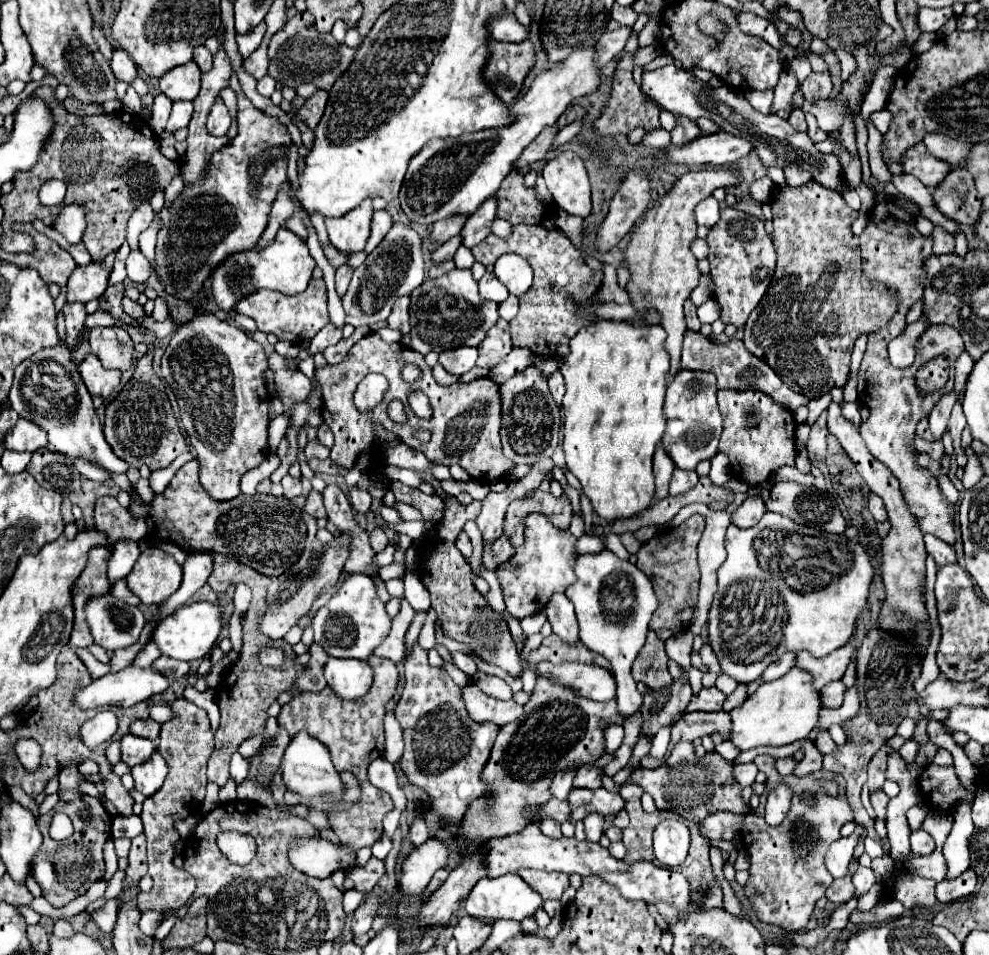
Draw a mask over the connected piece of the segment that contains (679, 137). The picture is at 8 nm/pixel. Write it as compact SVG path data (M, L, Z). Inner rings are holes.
M679 117L679 125L671 131L671 139L677 147L683 147L683 143L691 143L691 139L699 139L699 135L703 133L699 131L697 123L687 117Z

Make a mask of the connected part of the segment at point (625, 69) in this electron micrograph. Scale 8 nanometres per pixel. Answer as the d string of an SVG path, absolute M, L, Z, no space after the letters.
M637 49L631 51L631 53L625 53L615 69L615 75L613 75L613 87L611 87L611 93L609 93L609 99L601 111L601 117L593 123L593 131L597 135L603 135L603 137L615 137L615 135L629 135L633 129L637 127L643 127L645 133L653 131L653 129L659 129L661 123L659 123L659 107L655 103L651 103L639 89L639 85L633 81L633 57L635 57Z

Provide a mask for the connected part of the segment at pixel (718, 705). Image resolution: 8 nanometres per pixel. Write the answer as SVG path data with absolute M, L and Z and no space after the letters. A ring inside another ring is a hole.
M711 687L711 689L701 689L701 693L697 697L691 699L686 709L679 715L679 719L683 714L693 711L721 711L723 709L723 703L725 703L725 695L717 689L717 687Z

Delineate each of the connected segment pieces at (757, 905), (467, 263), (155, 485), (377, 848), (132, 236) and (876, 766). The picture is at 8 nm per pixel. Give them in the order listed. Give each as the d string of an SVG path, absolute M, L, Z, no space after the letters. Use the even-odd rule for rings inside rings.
M817 771L817 773L811 773L807 777L795 777L795 775L787 775L783 777L783 781L777 781L777 783L783 783L787 787L793 789L793 799L791 799L791 811L787 815L787 819L779 825L779 827L769 827L763 819L763 799L767 797L769 791L765 791L761 795L761 805L753 811L749 811L743 819L743 829L741 829L741 837L743 837L743 843L745 843L745 849L751 857L751 867L749 867L749 881L745 883L743 887L743 893L745 897L749 899L751 903L751 911L757 915L759 921L763 923L771 923L771 925L777 925L785 931L801 931L809 919L811 919L811 913L815 909L815 901L821 899L825 895L825 889L831 885L833 877L831 873L825 869L825 853L829 849L829 845L837 839L841 839L841 827L849 821L855 821L853 817L853 811L847 803L847 797L845 797L845 779L839 777L837 773L831 775L833 781L837 781L839 785L839 795L837 799L827 799L827 793L825 791L819 791L821 785L819 785L819 779L827 777L827 771ZM803 789L813 789L817 793L817 805L815 809L809 809L803 801L801 801L801 793Z
M461 245L461 247L457 249L457 253L455 253L453 261L455 261L455 265L457 265L459 269L469 269L469 267L475 263L475 257L473 257L471 249L467 249L467 247L463 247L463 245Z
M185 452L179 455L175 461L169 465L169 467L153 471L149 477L149 481L151 481L151 489L153 489L155 493L163 493L163 491L165 491L165 487L169 485L169 481L171 481L176 472L186 462L192 459L194 459L194 456L190 452Z
M381 837L375 845L373 845L373 855L377 857L377 859L385 859L387 855L389 855L389 849L393 847L393 841L391 841L391 837Z
M147 201L141 203L133 211L133 215L129 219L129 225L127 225L127 241L129 241L131 249L137 249L139 247L139 235L151 225L151 221L153 221L153 213L151 211L153 209L151 209L151 205Z
M883 745L875 757L871 759L869 763L869 779L867 779L867 787L869 791L875 791L875 789L881 789L883 783L885 783L885 769L887 769L887 757L893 749L889 745Z

